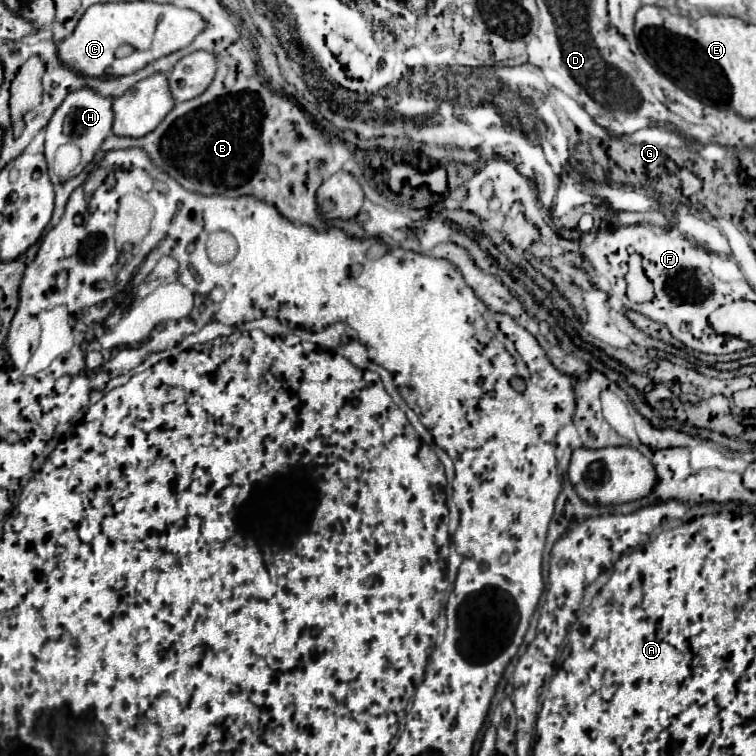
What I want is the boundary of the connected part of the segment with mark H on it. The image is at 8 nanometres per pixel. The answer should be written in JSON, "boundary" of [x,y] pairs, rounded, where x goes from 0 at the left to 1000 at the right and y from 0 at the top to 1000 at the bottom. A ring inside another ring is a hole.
{"boundary":[[[115,116],[94,122],[81,135],[81,140],[73,146],[73,151],[67,153],[67,159],[60,169],[60,209],[67,212],[73,206],[73,198],[81,190],[97,188],[107,196],[104,225],[110,225],[123,212],[126,201],[131,198],[131,193],[136,190],[142,177],[147,175],[147,167],[149,167],[149,143],[147,143],[147,132],[142,127],[134,127],[134,124],[115,119]]]}

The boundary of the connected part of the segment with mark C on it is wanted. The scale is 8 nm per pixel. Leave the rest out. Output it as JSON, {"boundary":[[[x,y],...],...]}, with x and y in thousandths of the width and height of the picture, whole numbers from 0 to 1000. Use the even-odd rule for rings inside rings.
{"boundary":[[[205,3],[123,5],[110,19],[97,45],[81,53],[81,58],[75,61],[75,77],[83,87],[102,93],[102,98],[107,101],[144,106],[176,98],[192,90],[197,82],[250,61],[255,50],[269,40],[269,34],[271,29],[261,16],[229,5],[205,5]],[[160,61],[173,61],[173,69],[160,74]]]}

